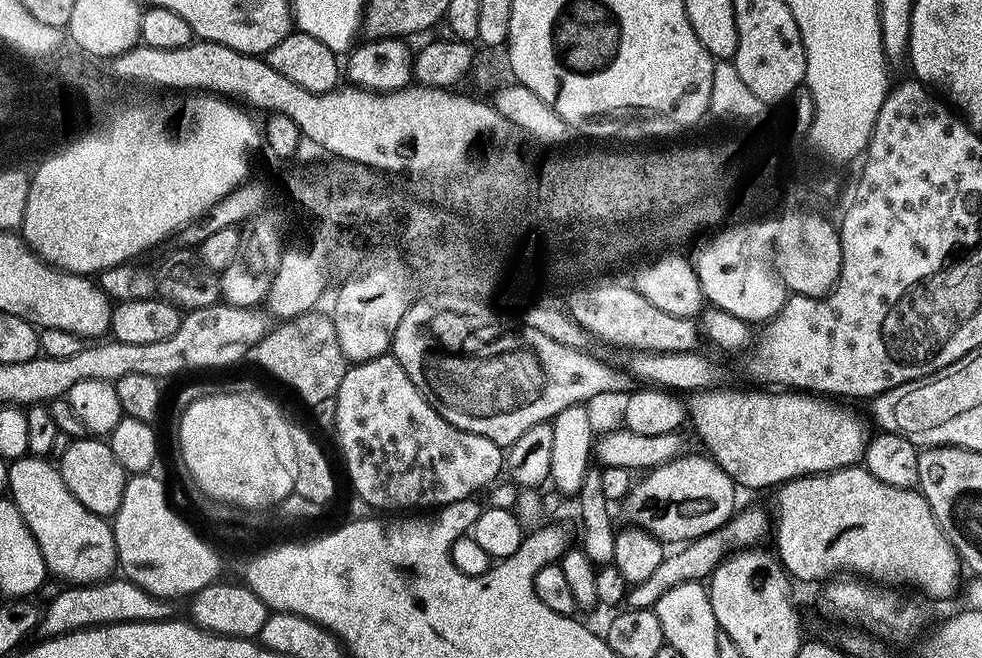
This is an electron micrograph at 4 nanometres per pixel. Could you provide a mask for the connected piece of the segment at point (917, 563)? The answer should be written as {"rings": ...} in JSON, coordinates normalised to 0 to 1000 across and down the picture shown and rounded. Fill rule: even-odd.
{"rings":[[[871,708],[853,713],[851,717],[813,725],[795,736],[790,749],[789,837],[808,883],[842,883],[856,872],[867,872],[884,884],[899,884],[904,891],[926,888],[953,912],[961,912],[964,906],[969,906],[973,900],[975,904],[979,898],[978,845],[955,799],[943,757],[937,746],[902,739],[900,733],[894,733],[894,726],[890,726],[890,720],[886,720],[883,711]]]}

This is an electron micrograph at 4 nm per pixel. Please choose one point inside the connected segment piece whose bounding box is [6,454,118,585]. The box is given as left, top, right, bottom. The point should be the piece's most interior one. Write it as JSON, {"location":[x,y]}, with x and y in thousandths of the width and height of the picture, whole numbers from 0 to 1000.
{"location":[78,828]}

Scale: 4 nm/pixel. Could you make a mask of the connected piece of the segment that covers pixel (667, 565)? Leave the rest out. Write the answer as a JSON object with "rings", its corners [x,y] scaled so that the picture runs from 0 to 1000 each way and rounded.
{"rings":[[[757,772],[751,777],[744,789],[735,801],[721,809],[712,819],[702,822],[686,842],[677,843],[673,859],[658,878],[657,884],[645,889],[638,906],[636,919],[641,926],[665,926],[674,903],[678,903],[680,895],[688,889],[697,888],[699,883],[716,883],[733,859],[734,853],[740,850],[747,837],[766,836],[773,831],[774,824],[778,822],[781,812],[786,805],[785,786],[774,772]]]}

